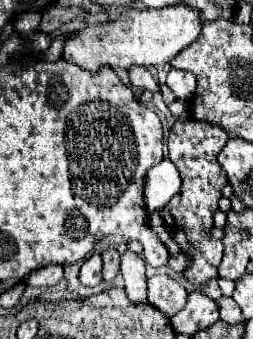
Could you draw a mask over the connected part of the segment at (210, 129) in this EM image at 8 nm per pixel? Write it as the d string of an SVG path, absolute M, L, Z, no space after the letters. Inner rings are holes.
M177 119L169 131L169 159L179 169L183 185L179 193L165 205L171 207L171 223L167 231L171 237L183 247L183 253L191 255L191 267L183 273L195 285L207 285L213 277L217 277L217 267L223 257L223 243L209 237L209 229L213 229L213 211L217 211L217 201L221 199L221 189L227 185L227 175L217 163L217 153L227 143L227 133L221 127L211 123L195 123L191 119Z

